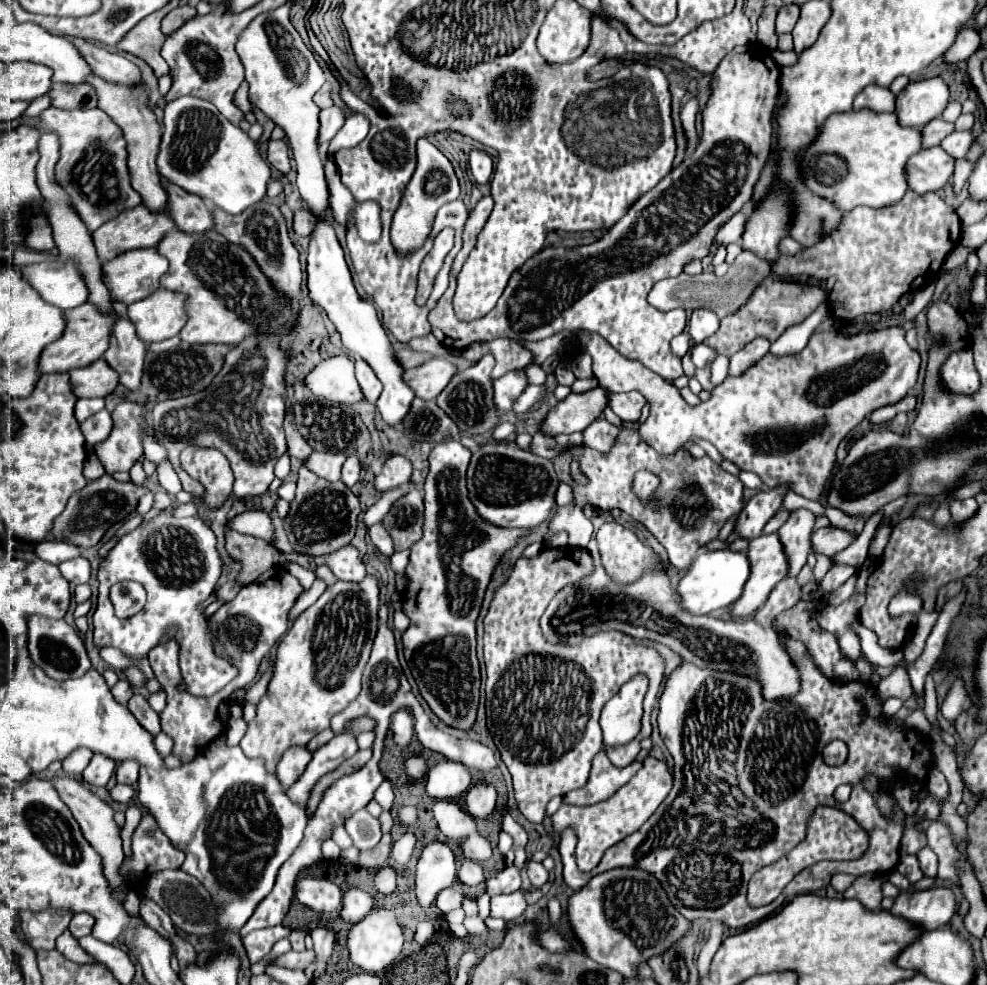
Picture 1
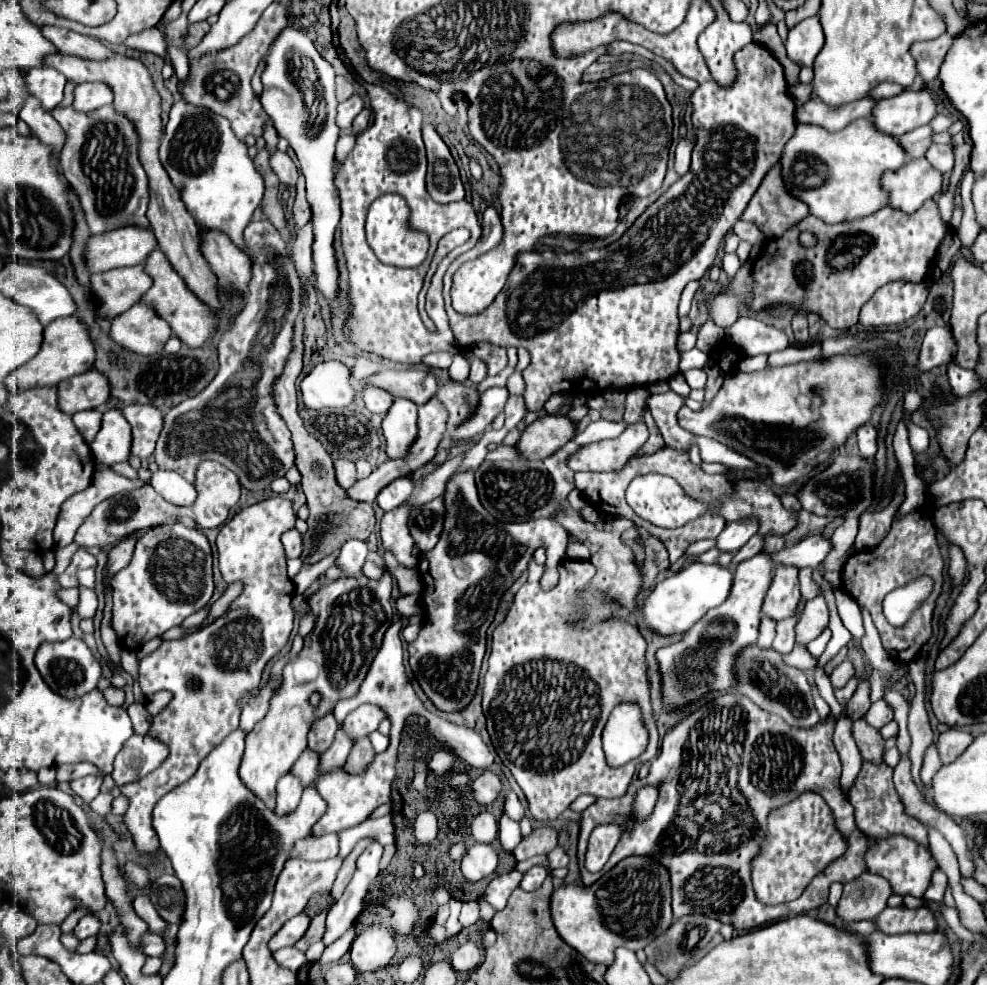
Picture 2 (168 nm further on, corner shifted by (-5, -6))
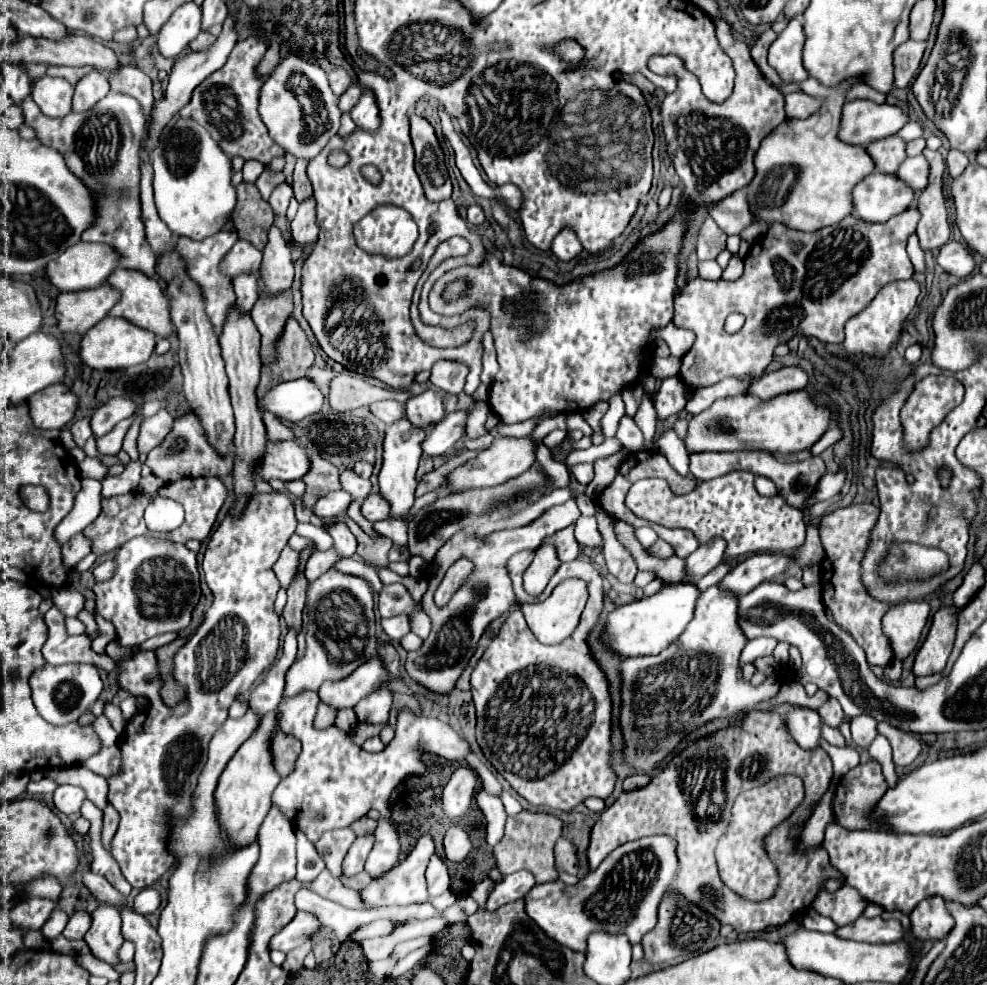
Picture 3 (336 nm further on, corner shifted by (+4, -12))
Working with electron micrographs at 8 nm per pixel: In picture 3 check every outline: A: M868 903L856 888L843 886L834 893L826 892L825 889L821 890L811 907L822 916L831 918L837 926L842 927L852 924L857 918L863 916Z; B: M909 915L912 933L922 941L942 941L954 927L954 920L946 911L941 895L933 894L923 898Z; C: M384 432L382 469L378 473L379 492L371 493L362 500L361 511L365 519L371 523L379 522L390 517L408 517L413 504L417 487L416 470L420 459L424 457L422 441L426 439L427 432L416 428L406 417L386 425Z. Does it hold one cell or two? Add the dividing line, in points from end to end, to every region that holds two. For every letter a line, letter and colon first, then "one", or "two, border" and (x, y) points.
A: one
B: one
C: two, border (378, 493), (389, 504), (389, 515)

